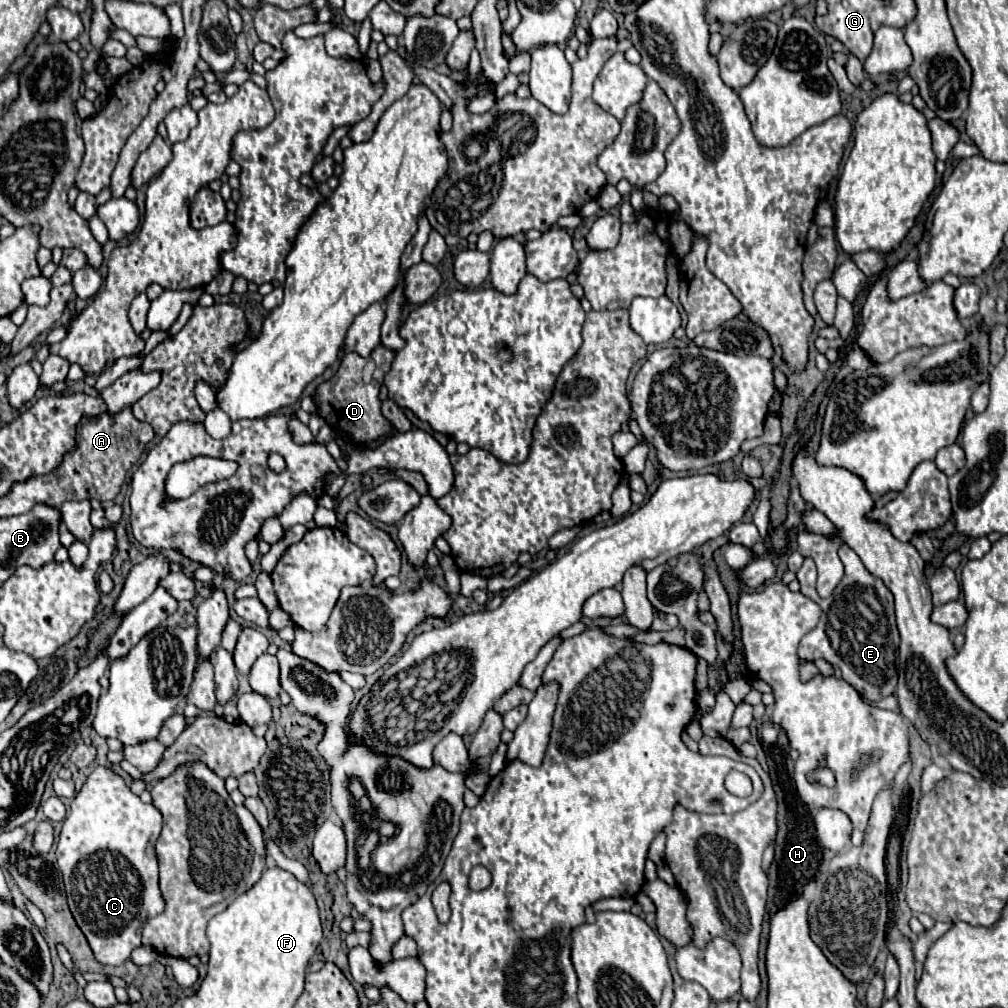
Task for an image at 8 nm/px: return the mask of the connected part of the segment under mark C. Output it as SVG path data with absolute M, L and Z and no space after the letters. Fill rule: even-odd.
M96 766L92 770L92 774L84 782L82 790L74 796L74 800L70 804L70 814L64 818L64 826L62 826L62 832L60 832L60 840L58 840L58 848L56 848L56 858L58 858L58 866L62 870L62 878L64 878L66 894L68 894L70 912L72 912L76 924L80 926L80 930L84 932L84 936L86 936L86 940L88 940L88 944L90 944L96 960L102 962L102 964L118 966L118 964L126 962L130 958L132 950L138 948L138 946L142 946L140 928L144 926L144 922L148 920L148 916L158 916L164 910L164 896L160 894L160 886L158 886L158 860L156 860L156 854L154 854L154 844L156 844L156 838L160 836L160 830L162 830L162 814L160 814L160 810L154 804L144 804L136 794L130 792L130 788L124 784L124 780L118 774L114 774L112 770L108 770L104 766Z

